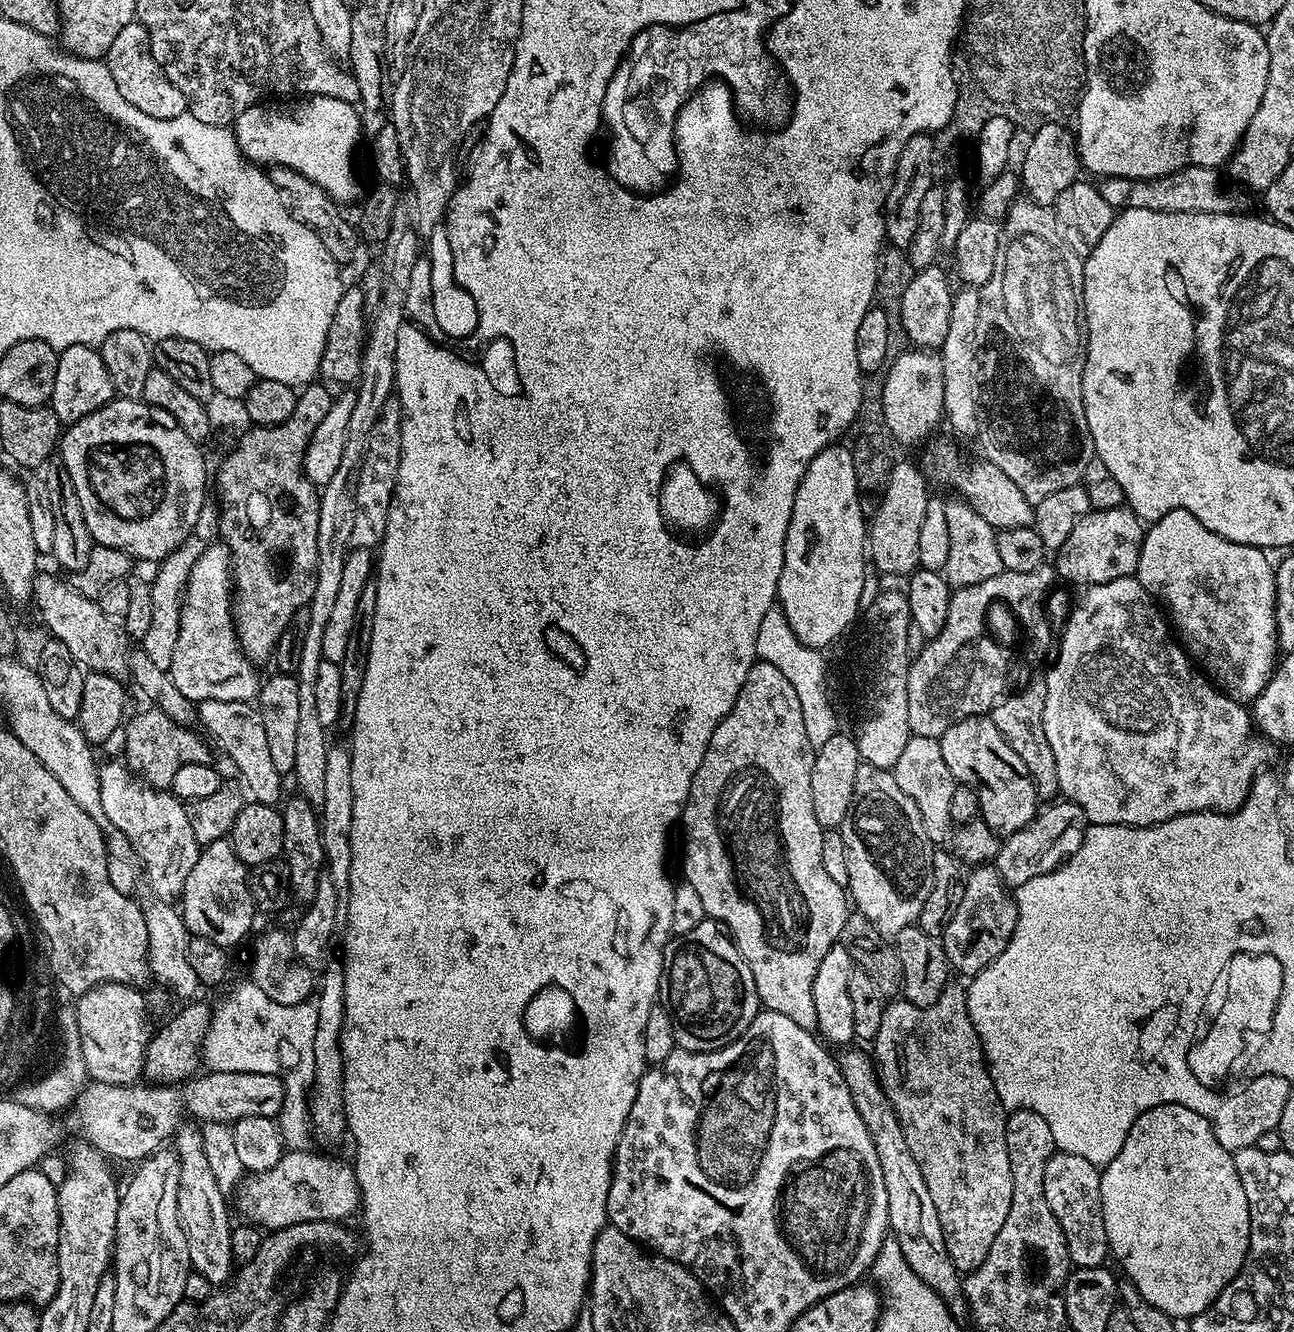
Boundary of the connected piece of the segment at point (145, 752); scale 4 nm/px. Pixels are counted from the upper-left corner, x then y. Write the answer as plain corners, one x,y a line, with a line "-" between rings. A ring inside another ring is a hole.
149,707
149,712
140,712
132,721
129,719
123,725
122,737
124,736
123,759
129,768
136,764
136,752
140,752
140,760
144,766
148,766
150,774
148,776
158,776
162,780
174,782
174,774
182,766
190,762
202,762
203,764
213,763
214,757
208,749
209,741
199,732
191,732
192,728
187,724
179,724
174,719
167,717
164,712
160,712
156,707

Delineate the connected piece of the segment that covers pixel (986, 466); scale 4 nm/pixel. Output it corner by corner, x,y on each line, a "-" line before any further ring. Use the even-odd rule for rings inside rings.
933,439
924,448
929,447
924,452
924,464
922,463
922,471
933,485
945,484
948,488
957,488
964,503
978,510
978,514
982,514
982,518
986,518
986,522
990,522
990,526
997,530
1030,528
1035,525
1036,510
1033,501
1028,500
1026,494
1018,490
1017,484
1002,474
1002,470
998,470
998,466
983,458
977,458
973,464
964,464
954,445
938,439

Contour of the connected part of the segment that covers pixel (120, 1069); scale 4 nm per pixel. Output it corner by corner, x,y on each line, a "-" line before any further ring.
99,984
75,997
76,1021
88,1080
98,1084
127,1084
141,1079
150,1027
143,991
128,984

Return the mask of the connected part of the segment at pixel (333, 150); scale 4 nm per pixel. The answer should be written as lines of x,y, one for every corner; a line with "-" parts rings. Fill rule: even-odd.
329,96
261,102
238,114
234,131
241,155
252,164
298,170
298,174
322,186
330,199
344,206
361,195
352,169
352,151
362,140
360,112
355,103

